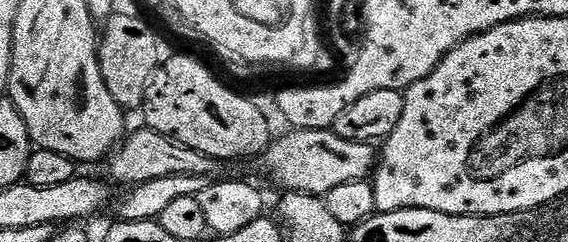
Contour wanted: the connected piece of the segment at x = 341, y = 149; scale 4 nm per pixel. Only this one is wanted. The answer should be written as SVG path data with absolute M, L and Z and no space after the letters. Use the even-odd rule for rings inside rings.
M291 129L268 144L261 160L267 173L284 190L292 193L326 195L341 183L366 181L377 164L377 153L370 144L341 139L331 129Z

